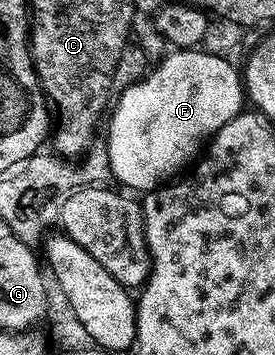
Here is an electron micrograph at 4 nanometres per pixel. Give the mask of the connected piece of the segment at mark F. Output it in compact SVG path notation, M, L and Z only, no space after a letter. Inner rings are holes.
M177 49L169 54L173 55L167 56L158 67L156 64L144 79L120 92L121 100L117 108L116 103L112 108L113 116L112 111L108 116L109 170L112 178L122 183L122 188L130 187L125 188L130 192L151 192L184 172L194 162L206 140L243 111L243 79L232 62L209 49Z

